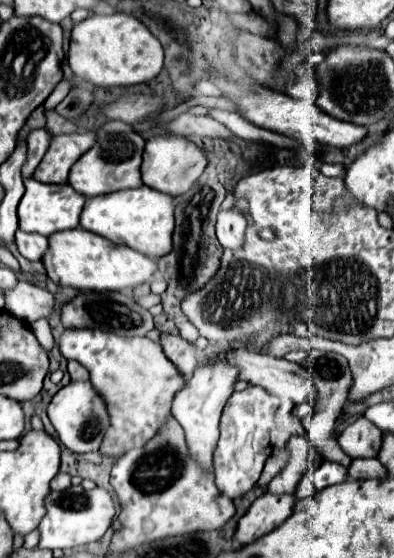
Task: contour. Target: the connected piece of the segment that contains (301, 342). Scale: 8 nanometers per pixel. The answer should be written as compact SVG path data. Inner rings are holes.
M278 335L278 337L270 339L270 341L260 349L260 353L272 355L272 357L284 357L288 351L294 351L294 349L304 349L304 351L308 351L308 349L310 349L310 341L304 339L304 337L294 337L294 335Z

